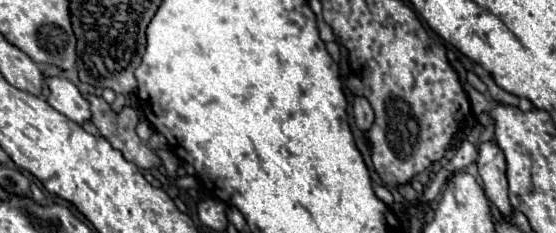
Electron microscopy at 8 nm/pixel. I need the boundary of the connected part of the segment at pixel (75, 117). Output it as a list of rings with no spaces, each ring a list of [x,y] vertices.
[[[47,76],[45,84],[51,90],[47,102],[57,112],[61,112],[63,116],[67,116],[69,120],[73,120],[77,124],[83,124],[91,118],[89,102],[81,96],[77,86],[73,82],[69,82],[65,76]]]

